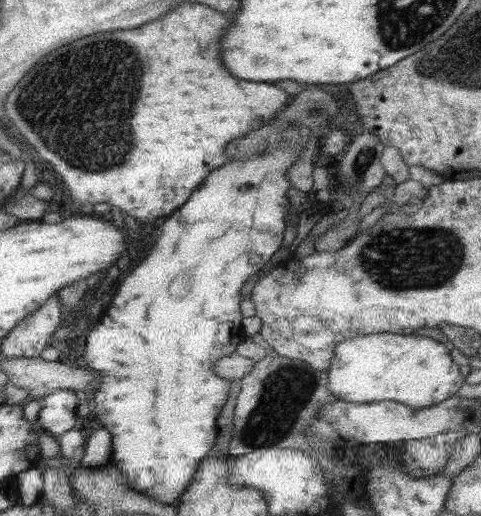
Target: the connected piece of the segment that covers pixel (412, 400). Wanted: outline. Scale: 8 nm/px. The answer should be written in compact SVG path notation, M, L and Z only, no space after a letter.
M377 333L361 335L359 338L345 340L335 346L327 372L328 390L339 400L347 403L375 403L385 400L402 403L408 408L424 408L435 405L456 395L463 385L464 377L459 366L449 356L449 346L425 336Z

